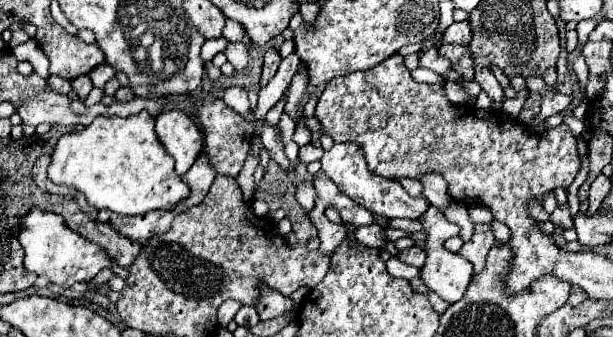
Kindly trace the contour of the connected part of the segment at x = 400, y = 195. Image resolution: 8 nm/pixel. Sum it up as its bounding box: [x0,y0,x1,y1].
[321,143,431,219]

